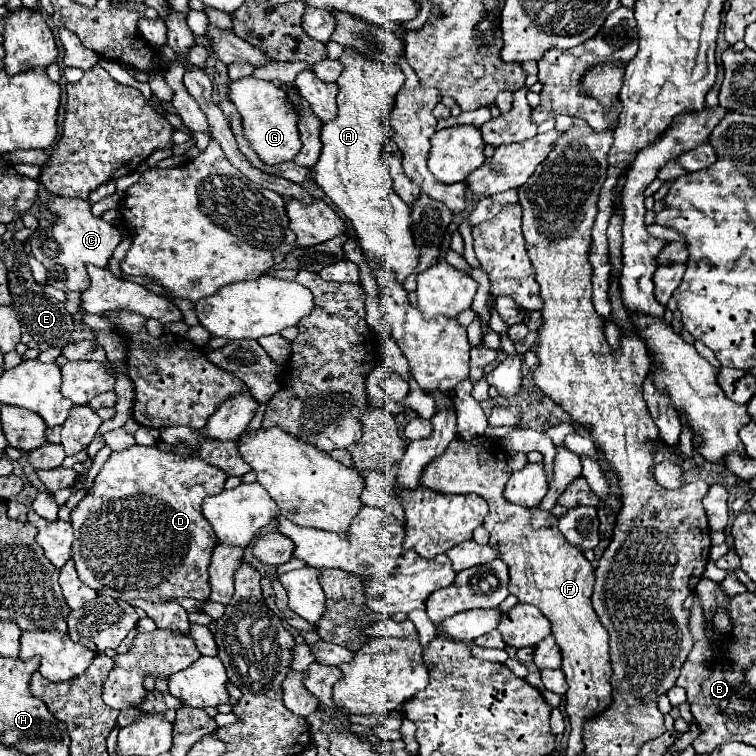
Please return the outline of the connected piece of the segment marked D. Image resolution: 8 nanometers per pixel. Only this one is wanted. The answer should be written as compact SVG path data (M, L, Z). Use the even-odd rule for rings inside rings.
M139 444L113 452L95 478L95 486L89 490L87 498L83 498L71 512L71 524L77 532L77 540L73 542L73 562L79 578L93 590L123 602L135 598L149 602L165 602L173 598L209 600L211 586L207 568L217 536L201 514L201 504L207 496L223 492L225 480L225 470L207 464L199 456L181 458L181 454Z

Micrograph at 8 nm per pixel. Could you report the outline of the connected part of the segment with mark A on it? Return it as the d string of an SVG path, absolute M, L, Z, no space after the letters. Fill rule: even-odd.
M345 48L341 56L343 74L339 76L337 116L321 128L321 158L315 170L315 182L335 202L335 206L351 220L363 256L379 262L395 274L399 284L417 272L419 254L411 232L411 208L393 190L393 180L381 159L389 130L383 126L395 94L401 90L405 76L393 64L379 64L363 58L355 50Z

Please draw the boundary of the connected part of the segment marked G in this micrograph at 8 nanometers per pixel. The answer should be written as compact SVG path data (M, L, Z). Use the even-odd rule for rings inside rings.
M255 76L239 78L229 84L229 98L241 114L245 136L263 164L275 166L281 162L289 162L299 154L301 140L297 130L297 112L281 86Z

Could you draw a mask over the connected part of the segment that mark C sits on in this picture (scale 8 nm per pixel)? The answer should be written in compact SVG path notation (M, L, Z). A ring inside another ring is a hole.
M51 196L47 200L47 210L55 216L55 224L39 236L29 240L29 248L33 256L47 268L47 278L53 288L61 290L85 290L89 286L87 264L95 264L105 268L107 260L111 258L113 250L121 242L119 230L105 222L101 216L91 212L91 202L81 198L65 198L65 196Z

